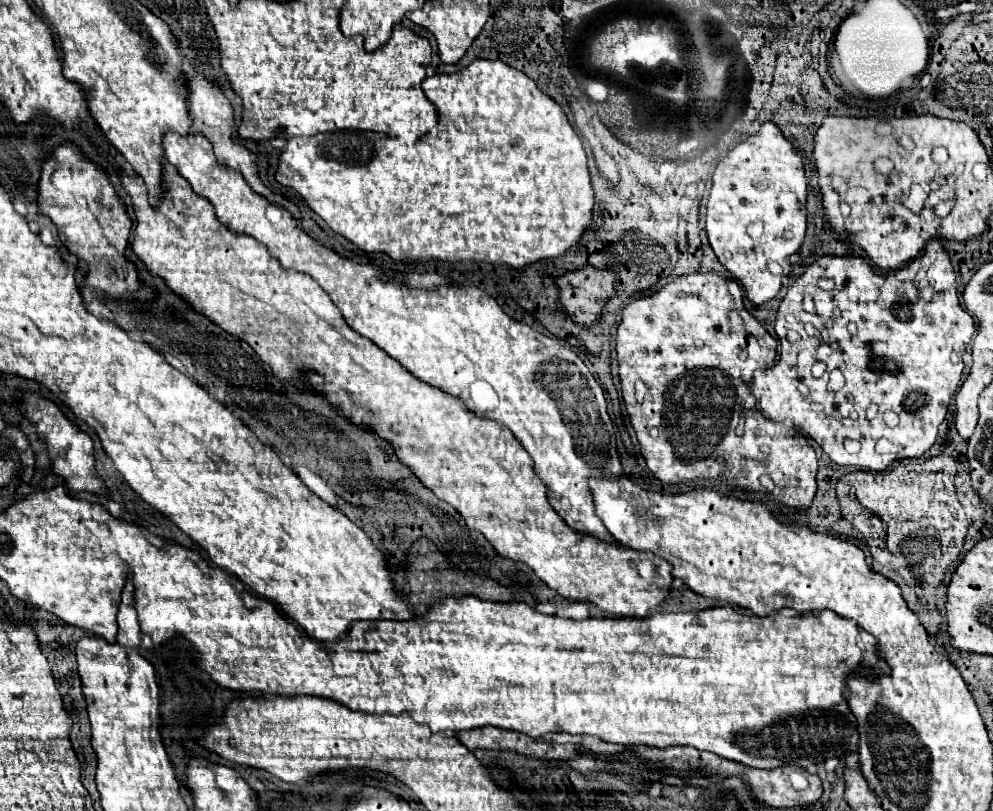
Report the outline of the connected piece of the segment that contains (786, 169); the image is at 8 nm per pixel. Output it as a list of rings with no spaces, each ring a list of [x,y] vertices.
[[[765,123],[759,133],[729,151],[713,173],[707,237],[721,265],[739,281],[753,305],[773,299],[781,279],[791,271],[787,257],[799,251],[805,235],[805,197],[803,161],[773,123]]]

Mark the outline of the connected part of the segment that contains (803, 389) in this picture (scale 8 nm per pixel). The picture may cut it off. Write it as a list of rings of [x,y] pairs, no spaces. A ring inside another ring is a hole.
[[[929,241],[925,251],[919,257],[915,257],[911,263],[901,267],[897,273],[877,273],[859,257],[821,257],[819,261],[811,263],[801,277],[797,277],[797,281],[789,287],[785,299],[781,301],[781,307],[777,311],[777,321],[775,321],[775,335],[781,345],[779,363],[765,371],[755,373],[753,395],[757,399],[759,411],[767,419],[779,421],[779,423],[789,421],[797,433],[801,433],[805,439],[809,439],[817,447],[821,447],[823,453],[827,453],[829,459],[835,461],[837,465],[851,465],[851,467],[859,467],[863,471],[881,473],[893,461],[901,461],[907,457],[921,457],[923,453],[927,453],[933,447],[933,443],[937,439],[937,429],[947,417],[949,401],[957,393],[957,387],[961,383],[961,375],[963,375],[963,367],[965,367],[963,353],[969,347],[969,341],[973,341],[973,333],[975,333],[975,321],[959,305],[955,273],[953,273],[949,255],[947,255],[945,247],[941,245],[941,241]],[[833,373],[843,377],[841,385],[835,385]]]

